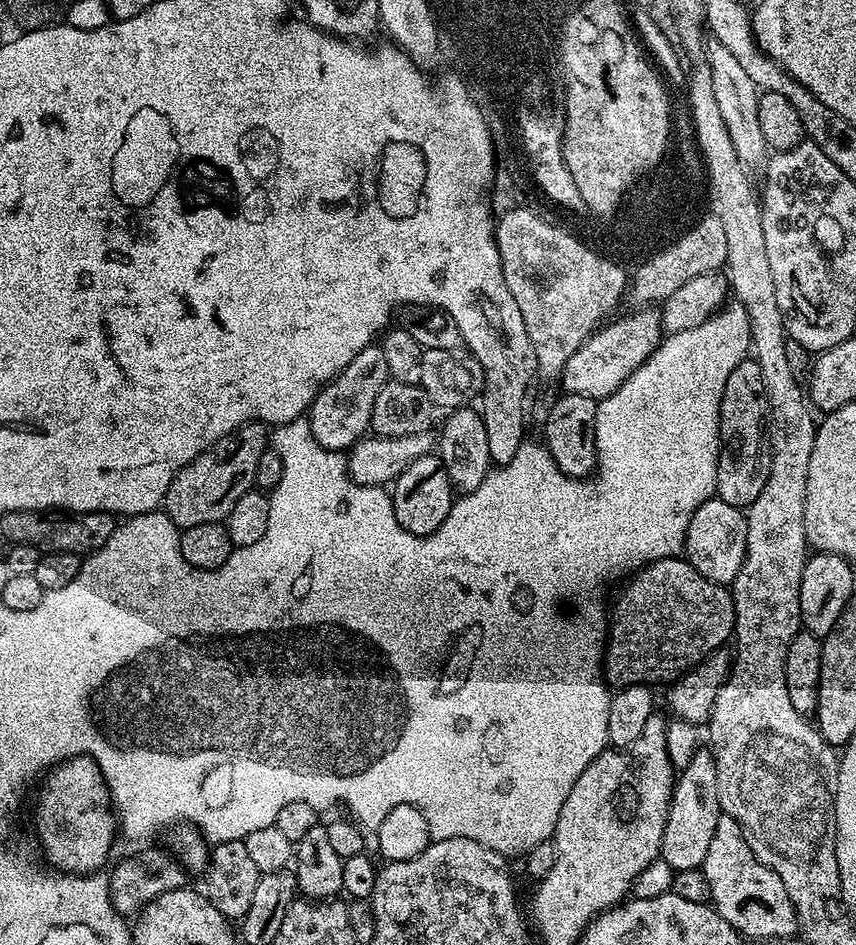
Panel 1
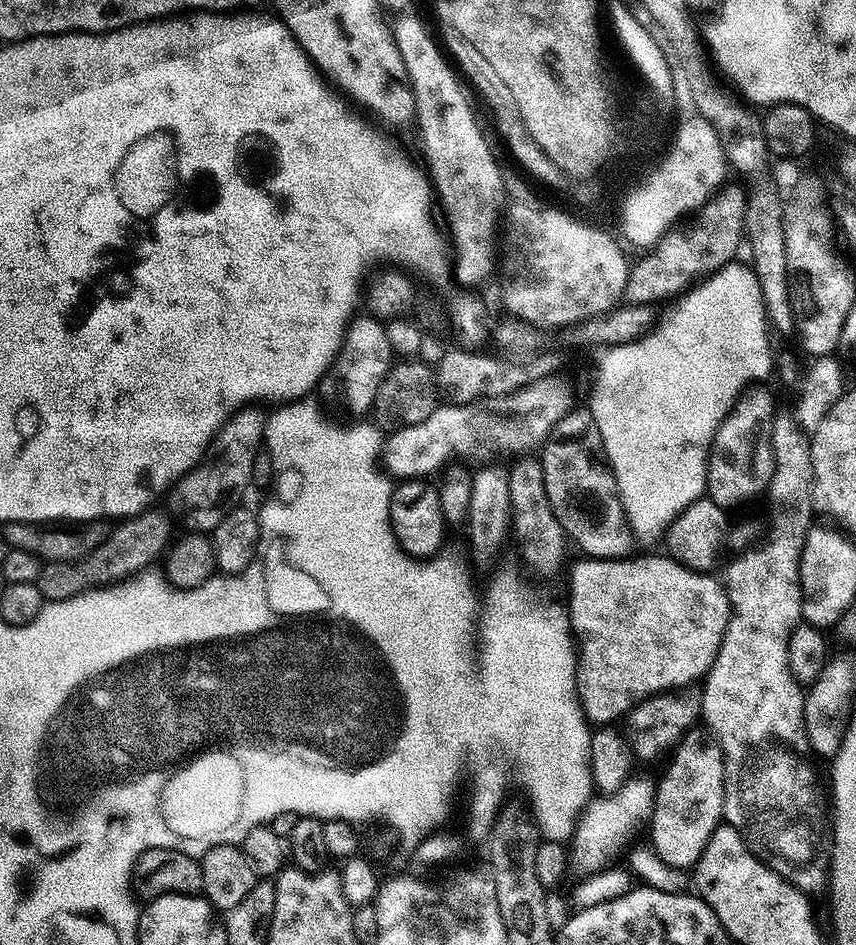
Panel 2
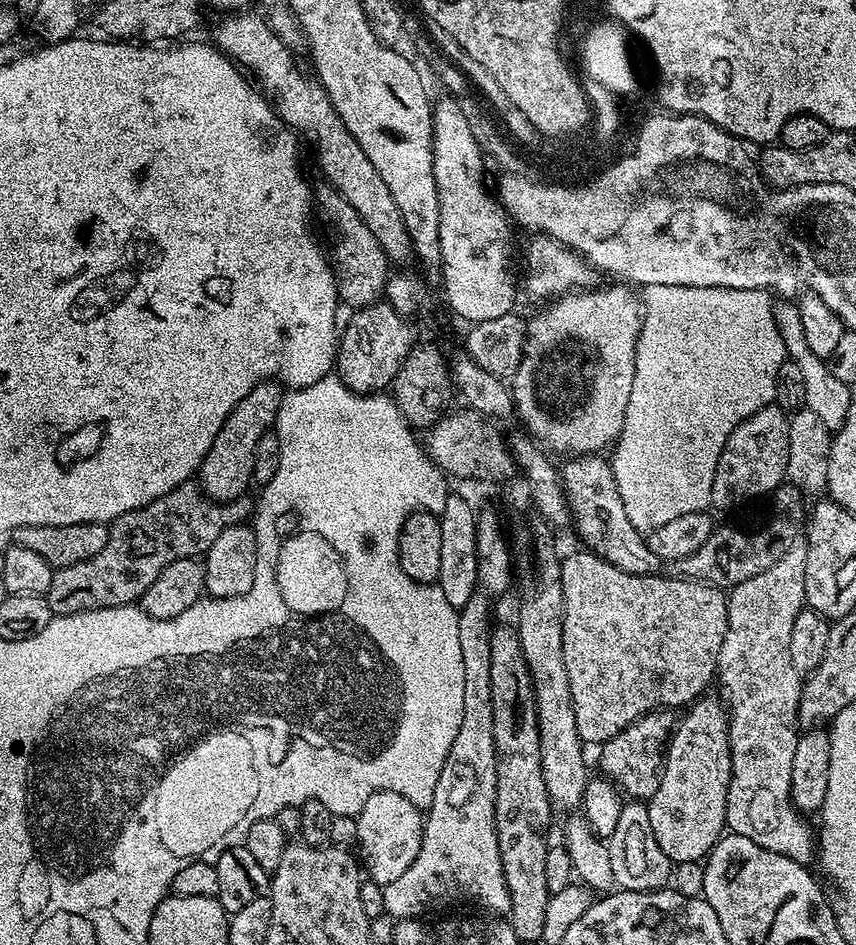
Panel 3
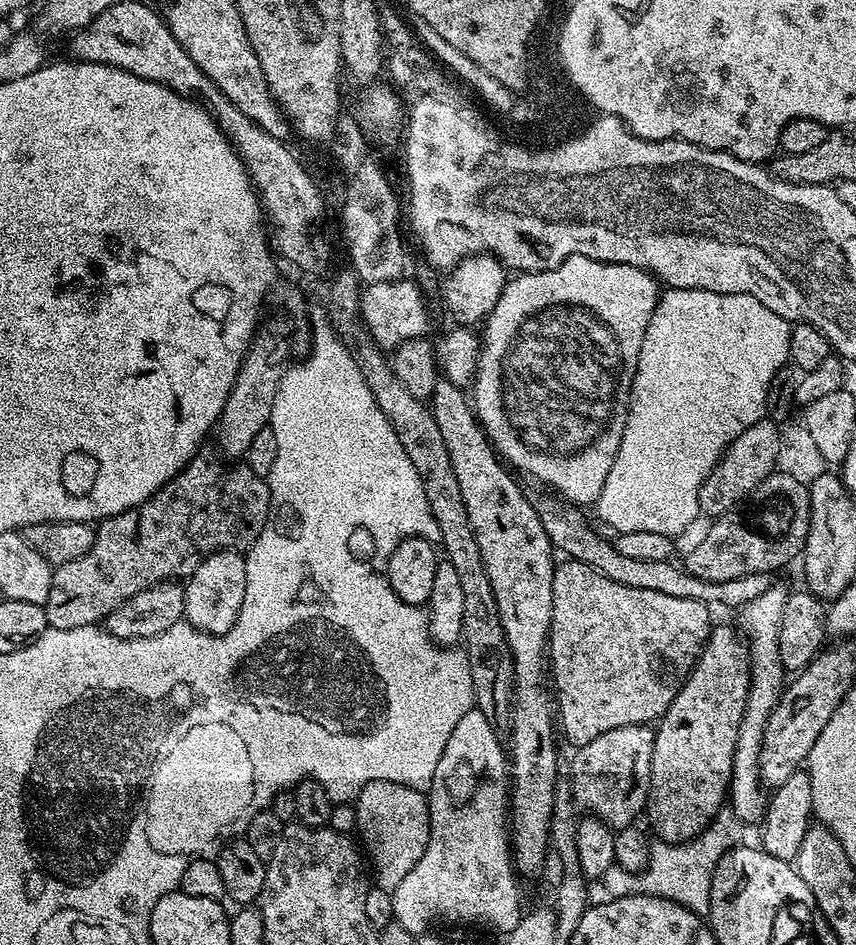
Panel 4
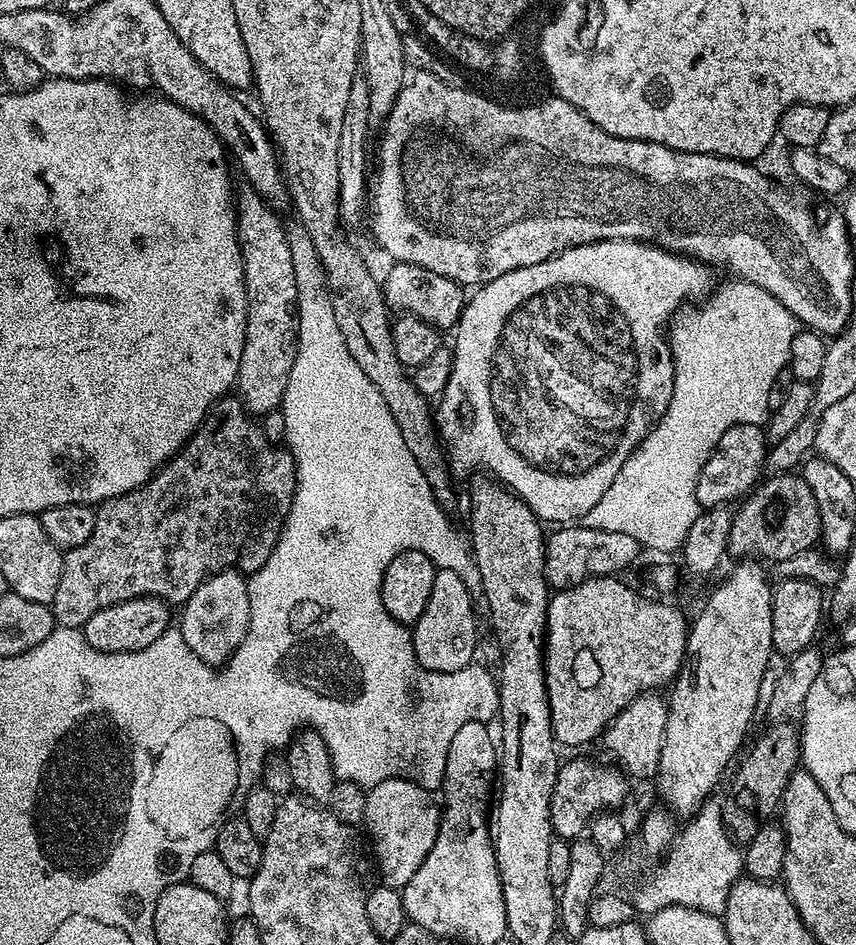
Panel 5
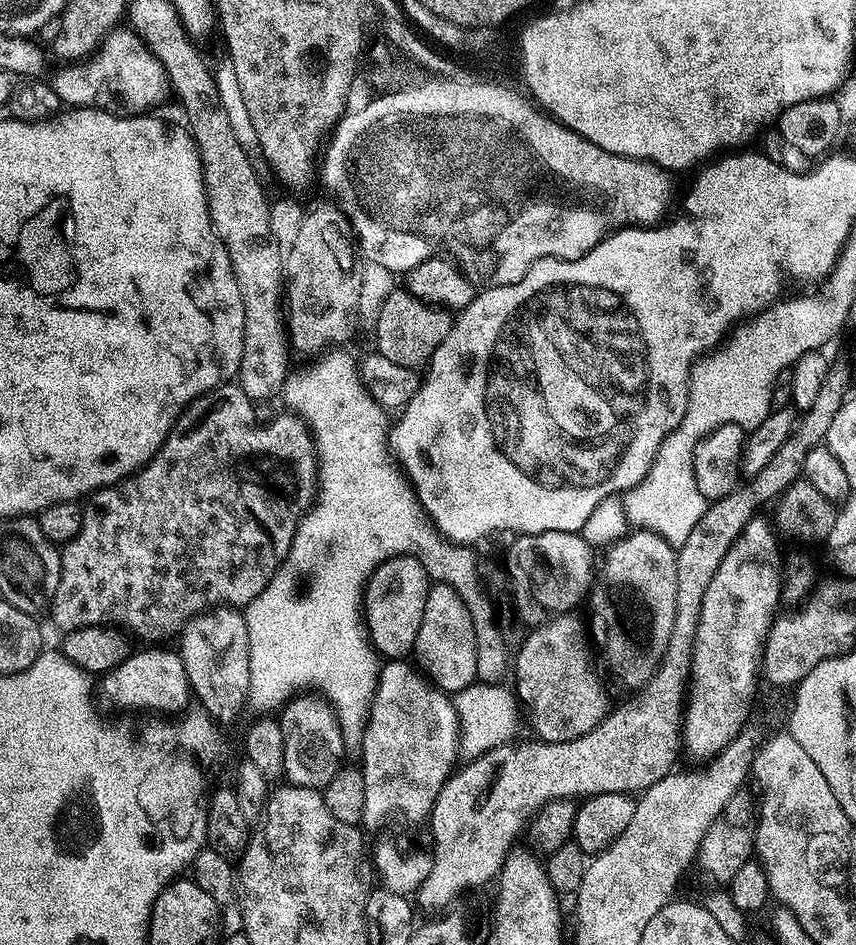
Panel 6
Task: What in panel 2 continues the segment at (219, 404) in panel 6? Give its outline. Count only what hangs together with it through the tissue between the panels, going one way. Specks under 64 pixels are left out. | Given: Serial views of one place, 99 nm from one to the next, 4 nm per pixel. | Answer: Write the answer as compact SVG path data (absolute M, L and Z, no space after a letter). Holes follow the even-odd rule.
M145 510L139 516L129 516L117 528L111 529L110 535L103 544L99 544L90 555L79 562L71 564L45 563L40 569L38 592L45 601L65 600L89 588L102 586L123 578L131 577L143 571L156 557L169 547L169 517L157 510ZM168 519L168 520L167 520ZM161 551L161 552L160 552ZM45 596L45 597L44 597Z

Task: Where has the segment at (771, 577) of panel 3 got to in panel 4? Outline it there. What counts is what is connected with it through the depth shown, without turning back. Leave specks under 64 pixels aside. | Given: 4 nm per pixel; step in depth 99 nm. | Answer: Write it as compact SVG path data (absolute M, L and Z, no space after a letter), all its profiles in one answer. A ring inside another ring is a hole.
M775 586L759 595L758 598L746 602L738 612L740 614L739 631L750 641L752 681L748 687L747 708L744 711L734 752L734 762L732 763L730 807L734 814L748 826L751 824L759 825L763 821L768 807L769 797L766 795L765 785L760 779L760 751L762 750L768 719L786 691L786 673L780 657L778 636L782 626L782 608L788 593L787 587Z

